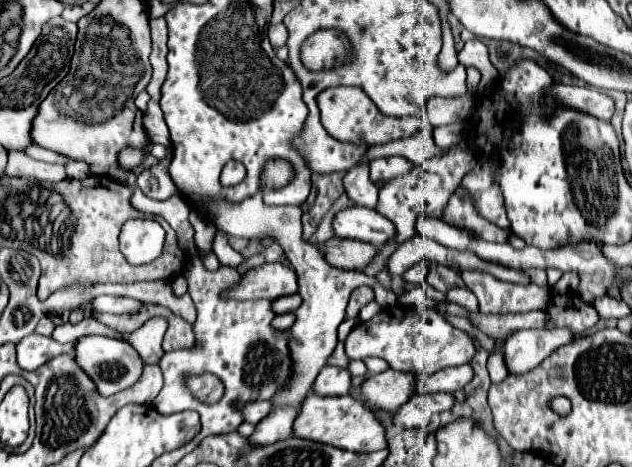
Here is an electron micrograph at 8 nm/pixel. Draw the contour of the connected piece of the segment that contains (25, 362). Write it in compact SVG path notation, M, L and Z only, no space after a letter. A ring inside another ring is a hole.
M27 335L17 343L17 365L25 371L35 371L41 365L49 363L53 357L67 353L65 345L43 335Z

